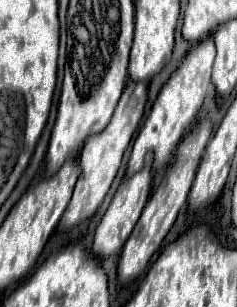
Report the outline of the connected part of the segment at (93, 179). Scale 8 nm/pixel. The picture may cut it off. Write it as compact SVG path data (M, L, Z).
M130 82L126 86L126 90L122 92L120 100L114 110L113 116L110 120L110 124L98 134L98 136L90 136L90 140L86 140L82 152L80 152L80 168L82 168L82 180L78 180L76 188L74 188L74 194L72 194L72 200L66 208L66 212L62 214L60 218L60 226L62 230L66 228L72 228L76 224L80 224L82 220L88 220L94 216L96 208L100 206L100 202L104 200L118 168L120 168L120 162L122 162L122 156L140 124L140 118L144 114L144 109L147 101L147 88L144 83L139 82L134 84Z

